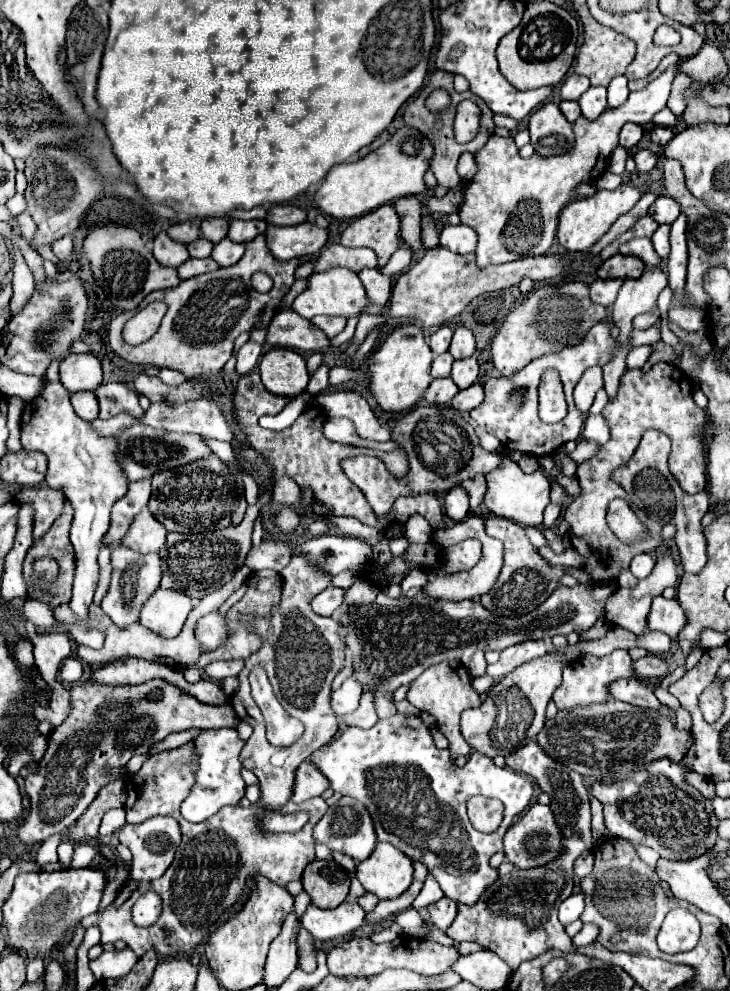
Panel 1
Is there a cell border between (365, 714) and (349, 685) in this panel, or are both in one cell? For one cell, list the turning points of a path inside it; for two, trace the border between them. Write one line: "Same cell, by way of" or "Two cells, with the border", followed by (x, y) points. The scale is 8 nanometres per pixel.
Two cells, with the border (340, 718), (344, 717), (346, 714), (351, 714), (352, 712), (354, 712), (354, 710), (358, 709), (359, 701), (360, 698), (363, 696), (364, 688)

